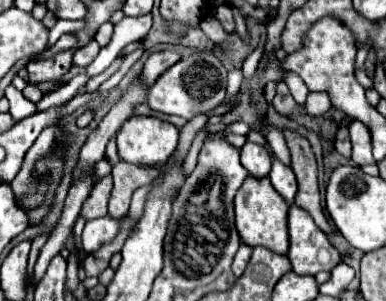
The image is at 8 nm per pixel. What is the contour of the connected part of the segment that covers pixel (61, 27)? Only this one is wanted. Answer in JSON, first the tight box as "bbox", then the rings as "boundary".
{"bbox":[43,19,85,51],"boundary":[[[58,19],[55,26],[50,30],[49,43],[47,44],[47,47],[45,47],[43,51],[53,46],[62,34],[80,31],[83,29],[84,26],[85,26],[84,19],[75,21]]]}

